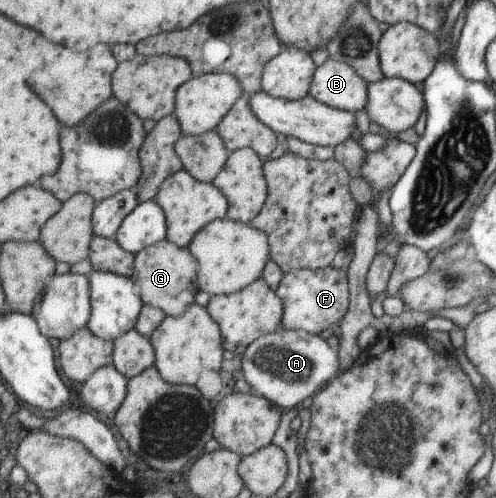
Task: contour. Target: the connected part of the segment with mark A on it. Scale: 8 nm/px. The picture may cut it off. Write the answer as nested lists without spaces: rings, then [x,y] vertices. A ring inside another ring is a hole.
[[[283,326],[253,340],[241,354],[240,363],[242,376],[252,391],[287,411],[301,399],[313,395],[338,369],[335,351],[318,335],[286,330]]]

